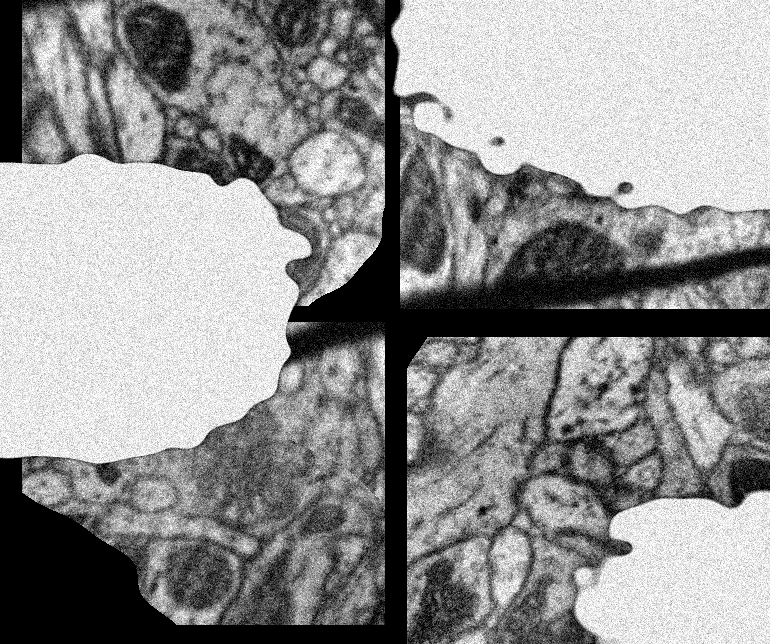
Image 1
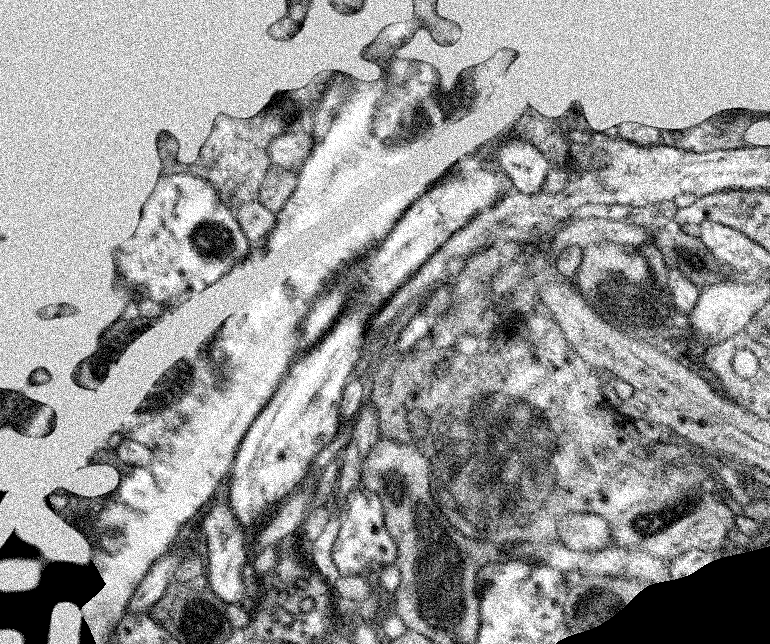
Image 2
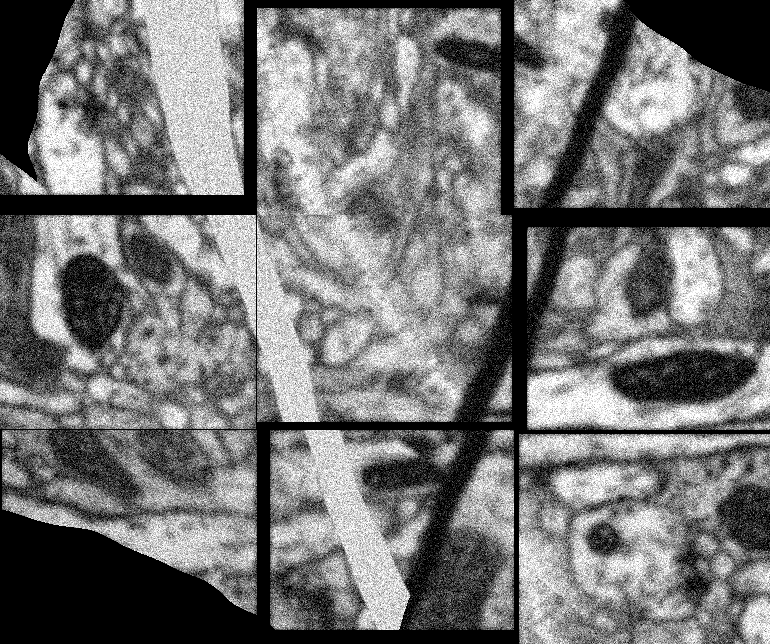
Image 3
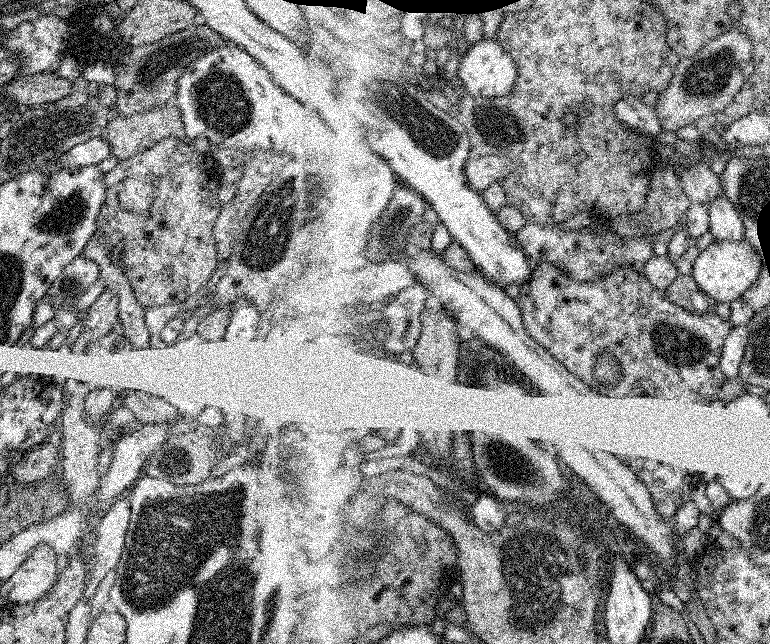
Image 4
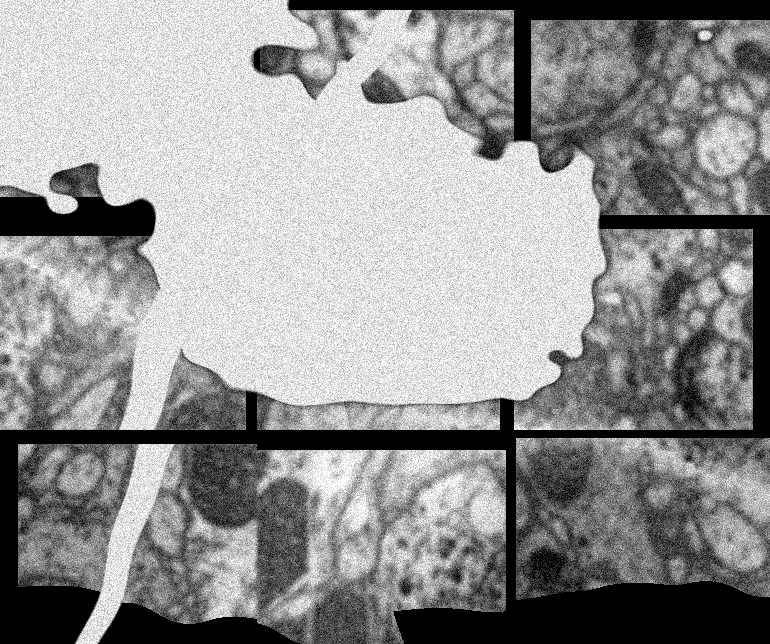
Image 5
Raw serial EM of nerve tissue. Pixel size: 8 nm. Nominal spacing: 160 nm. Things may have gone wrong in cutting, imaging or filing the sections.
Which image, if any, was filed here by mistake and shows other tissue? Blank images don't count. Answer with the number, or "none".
none

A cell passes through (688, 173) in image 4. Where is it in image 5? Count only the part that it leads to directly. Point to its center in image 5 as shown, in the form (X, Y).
(705, 62)

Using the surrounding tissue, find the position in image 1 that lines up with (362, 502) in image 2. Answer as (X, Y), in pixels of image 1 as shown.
(371, 543)

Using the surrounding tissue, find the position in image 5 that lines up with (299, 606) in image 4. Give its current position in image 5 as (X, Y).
(346, 502)

